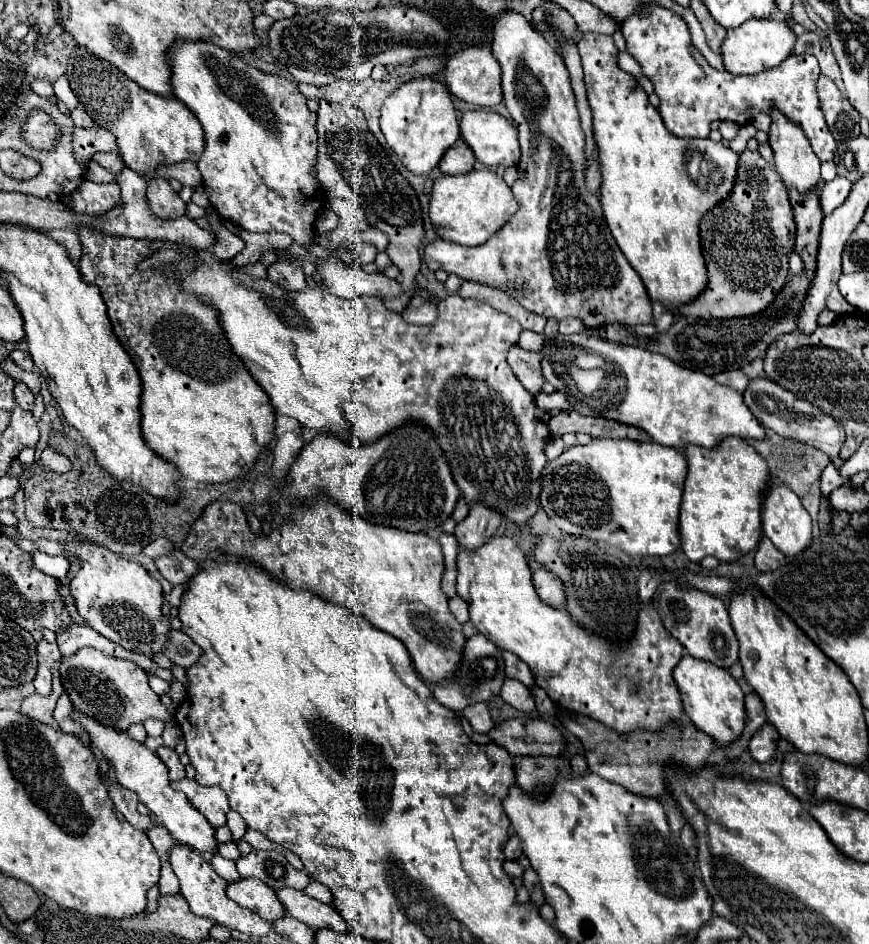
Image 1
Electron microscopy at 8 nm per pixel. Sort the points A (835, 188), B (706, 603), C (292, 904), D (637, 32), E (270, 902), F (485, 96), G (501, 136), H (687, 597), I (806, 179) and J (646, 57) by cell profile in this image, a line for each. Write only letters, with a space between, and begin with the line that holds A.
A
B H
C
D J
E
F
G
I

